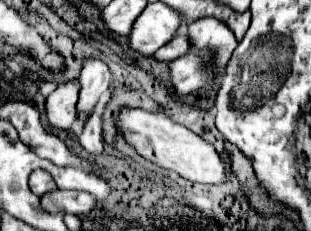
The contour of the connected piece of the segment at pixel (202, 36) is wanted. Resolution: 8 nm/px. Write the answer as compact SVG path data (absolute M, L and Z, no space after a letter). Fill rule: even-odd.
M209 16L209 18L201 18L201 20L191 22L187 26L187 36L189 36L193 48L197 48L197 50L211 48L213 66L215 66L215 80L219 80L225 74L225 64L237 46L233 30L225 22Z

